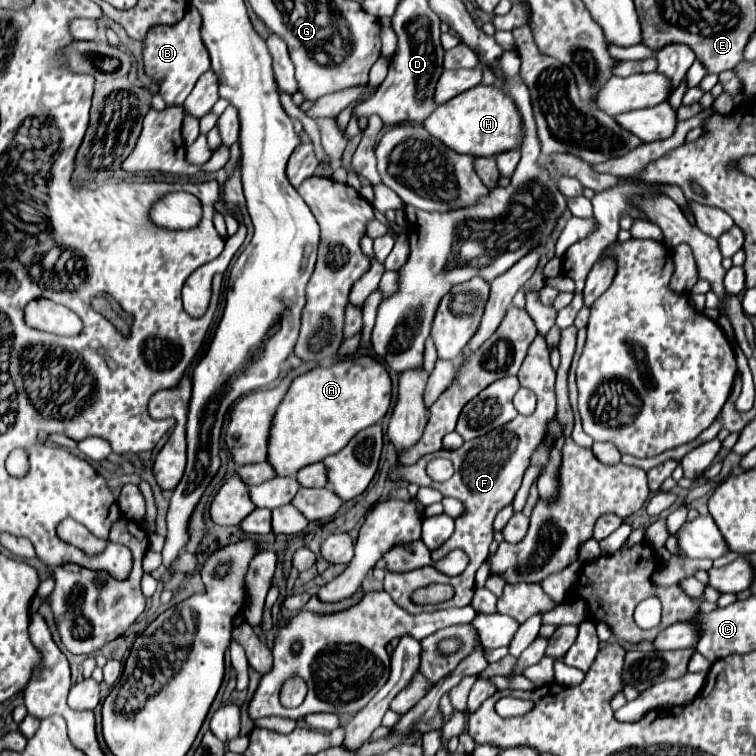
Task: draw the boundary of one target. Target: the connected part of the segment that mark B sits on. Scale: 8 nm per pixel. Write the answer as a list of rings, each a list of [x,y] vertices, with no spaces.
[[[189,6],[183,20],[175,26],[151,28],[143,42],[143,62],[145,72],[159,82],[159,92],[165,98],[167,106],[183,104],[199,76],[205,74],[211,66],[211,62],[207,62],[207,48],[201,40],[201,14],[193,6]]]

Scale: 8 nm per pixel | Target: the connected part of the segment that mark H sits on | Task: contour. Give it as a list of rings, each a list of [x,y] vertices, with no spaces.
[[[477,84],[475,88],[461,92],[449,102],[437,106],[427,118],[427,122],[423,122],[423,126],[447,148],[459,154],[495,156],[521,144],[521,118],[515,108],[515,102],[497,86]]]

